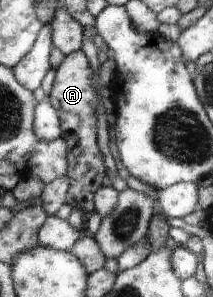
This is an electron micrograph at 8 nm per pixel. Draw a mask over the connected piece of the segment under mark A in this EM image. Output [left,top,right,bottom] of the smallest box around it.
[48,49,114,215]

